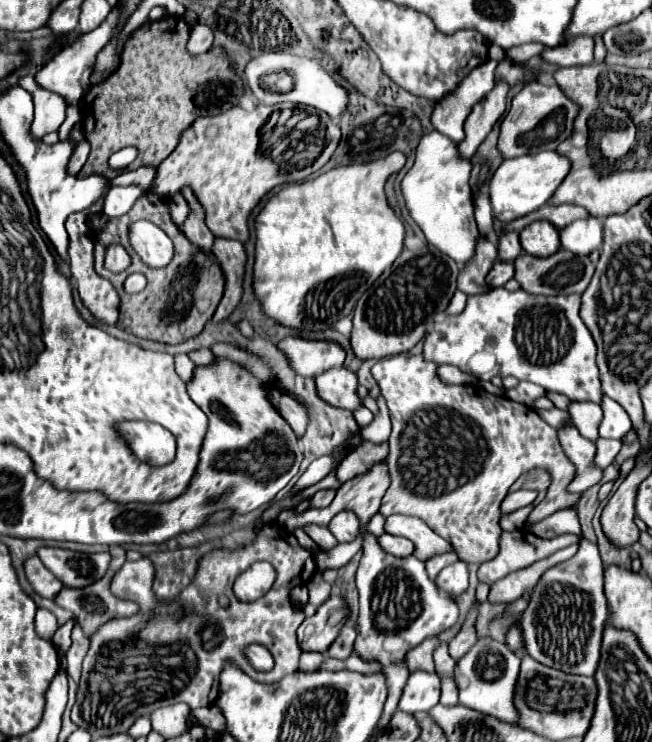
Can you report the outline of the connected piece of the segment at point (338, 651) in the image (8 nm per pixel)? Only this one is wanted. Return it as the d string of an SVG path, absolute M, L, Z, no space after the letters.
M344 624L338 638L328 648L328 656L332 656L332 658L348 658L352 654L352 650L354 650L354 640L356 640L354 628L350 624Z

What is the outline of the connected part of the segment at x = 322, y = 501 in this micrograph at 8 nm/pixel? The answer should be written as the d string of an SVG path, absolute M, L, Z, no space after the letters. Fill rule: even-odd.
M328 488L328 490L318 490L308 502L310 502L310 508L324 508L328 506L328 502L332 502L336 490L334 488Z

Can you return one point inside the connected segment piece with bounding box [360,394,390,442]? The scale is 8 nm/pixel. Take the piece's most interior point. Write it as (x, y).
(378, 430)

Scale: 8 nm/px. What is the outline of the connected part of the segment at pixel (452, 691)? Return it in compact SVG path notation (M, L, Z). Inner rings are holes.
M442 676L440 682L442 682L442 696L440 696L440 702L442 702L442 704L448 704L448 706L458 704L458 694L456 694L456 682L454 682L454 678Z

